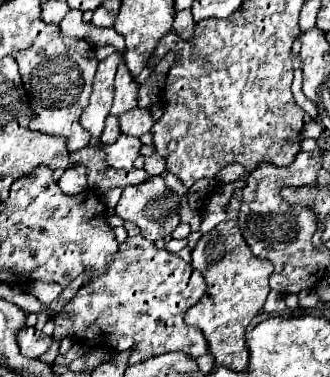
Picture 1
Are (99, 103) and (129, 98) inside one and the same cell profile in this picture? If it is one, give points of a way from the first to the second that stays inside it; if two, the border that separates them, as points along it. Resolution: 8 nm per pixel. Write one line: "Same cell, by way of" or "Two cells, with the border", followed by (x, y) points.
Two cells, with the border (110, 114), (112, 102), (114, 99), (115, 75), (118, 71), (118, 66), (120, 65), (122, 58), (124, 57)

